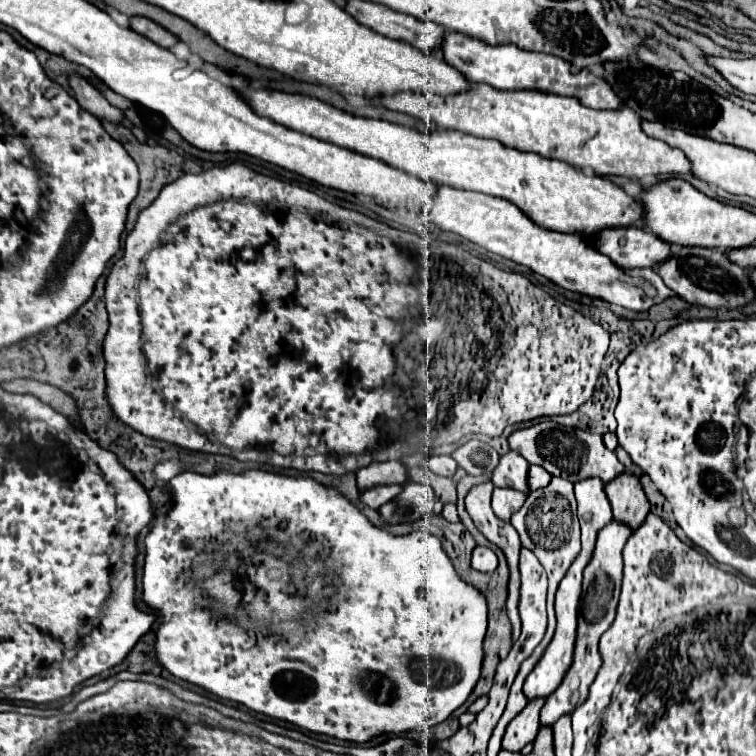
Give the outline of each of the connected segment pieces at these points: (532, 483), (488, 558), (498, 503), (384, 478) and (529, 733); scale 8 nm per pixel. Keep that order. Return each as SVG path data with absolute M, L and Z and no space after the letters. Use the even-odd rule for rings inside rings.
M529 466L529 476L527 476L527 484L529 484L529 490L539 490L539 488L545 488L549 484L551 476L545 468L541 466Z
M477 546L473 550L473 558L471 558L471 566L479 572L493 572L497 568L497 554L491 548L485 546Z
M495 488L493 490L493 512L501 518L501 520L509 520L513 512L517 512L523 502L525 502L527 494L519 492L519 490L511 490L511 488Z
M397 460L373 462L357 472L359 490L379 486L379 484L405 484L405 482L407 482L407 470Z
M543 698L531 700L507 726L503 736L503 748L509 752L519 752L531 744L539 732L539 710L545 704Z

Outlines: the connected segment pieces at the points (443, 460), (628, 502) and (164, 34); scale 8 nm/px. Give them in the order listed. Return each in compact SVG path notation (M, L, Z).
M429 456L427 460L427 466L433 474L439 474L439 476L447 476L447 478L453 478L455 470L457 470L457 464L451 456Z
M623 472L621 476L605 484L605 492L609 496L615 520L625 522L633 530L643 524L645 516L649 514L649 502L635 474Z
M133 16L129 20L129 28L135 30L137 34L149 38L151 42L155 42L161 48L171 48L173 44L177 44L177 38L171 32L167 32L163 26L155 24L153 20L147 20L143 16Z

